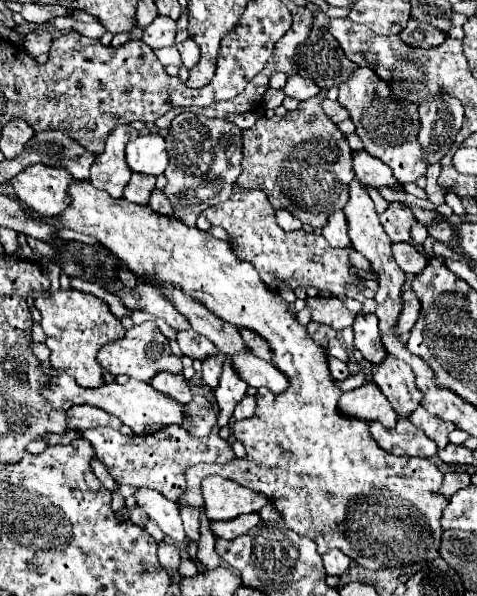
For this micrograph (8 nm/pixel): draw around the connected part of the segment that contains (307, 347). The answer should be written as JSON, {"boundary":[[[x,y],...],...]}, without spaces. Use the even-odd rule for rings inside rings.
{"boundary":[[[88,181],[72,185],[70,197],[72,203],[62,213],[62,225],[66,229],[96,237],[124,265],[128,265],[128,269],[136,277],[156,277],[174,283],[190,297],[202,301],[222,321],[258,333],[262,339],[268,341],[272,351],[272,363],[276,365],[276,369],[288,377],[286,391],[274,395],[272,391],[258,391],[256,413],[250,419],[234,423],[234,437],[246,447],[246,455],[242,459],[226,463],[224,469],[212,469],[204,463],[186,469],[186,491],[176,501],[178,507],[201,507],[204,504],[200,489],[202,479],[208,475],[222,475],[242,487],[266,495],[282,515],[286,527],[302,537],[310,537],[318,545],[320,555],[328,553],[330,549],[340,549],[358,565],[372,571],[384,567],[402,567],[438,557],[438,545],[442,537],[440,517],[444,507],[448,505],[448,501],[438,493],[442,485],[440,469],[428,457],[394,457],[390,453],[384,453],[384,449],[380,449],[376,441],[372,441],[372,435],[368,433],[368,423],[340,413],[338,399],[342,391],[336,387],[328,371],[326,349],[318,345],[306,333],[306,327],[296,321],[296,311],[290,309],[290,303],[272,293],[268,285],[264,285],[254,265],[250,265],[246,259],[236,257],[228,241],[214,239],[210,233],[204,233],[198,227],[188,227],[176,217],[164,217],[160,213],[154,213],[152,209],[148,209],[148,205],[132,205],[124,199],[112,199],[108,197],[108,193],[92,187]],[[374,489],[388,491],[392,495],[392,503],[356,503],[360,497],[370,495]]]}

